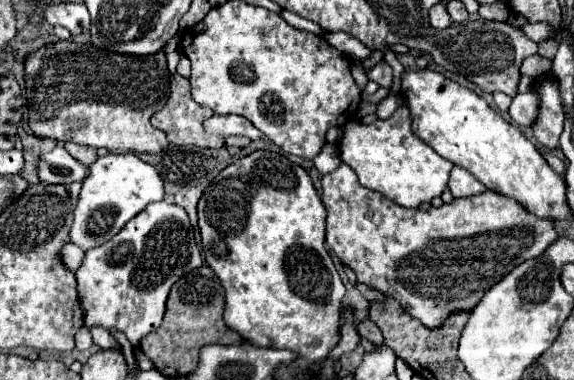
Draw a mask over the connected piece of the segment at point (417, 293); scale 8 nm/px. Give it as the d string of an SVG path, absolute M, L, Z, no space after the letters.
M342 162L340 166L338 166L338 170L334 170L334 174L326 174L324 178L322 178L322 202L324 202L324 206L326 206L326 244L330 246L330 250L344 262L344 264L348 264L356 274L358 274L358 282L364 282L366 286L370 286L370 288L376 288L376 290L380 290L382 294L388 294L388 296L392 296L394 300L398 300L402 306L404 306L404 310L410 314L410 316L414 316L414 318L418 318L426 328L438 328L438 326L442 326L442 322L448 318L448 314L450 312L454 312L454 310L472 310L478 302L480 302L480 298L496 284L496 282L500 282L508 272L512 272L518 264L522 264L524 260L530 260L530 258L534 258L534 256L540 256L556 238L558 238L558 232L556 232L556 228L554 228L554 220L552 218L538 218L536 214L532 214L532 212L528 212L526 210L526 206L522 206L520 202L516 202L514 198L508 198L508 196L504 196L504 194L500 194L500 192L494 192L494 190L486 190L486 192L482 192L482 194L478 194L478 196L470 196L470 198L454 198L450 204L442 204L440 208L430 208L430 210L420 210L420 208L404 208L404 206L398 206L396 202L392 202L392 200L388 200L386 196L382 196L380 192L374 192L374 190L370 190L370 188L366 188L366 186L360 186L360 182L358 182L358 176L354 174L354 170L346 164L346 162Z

